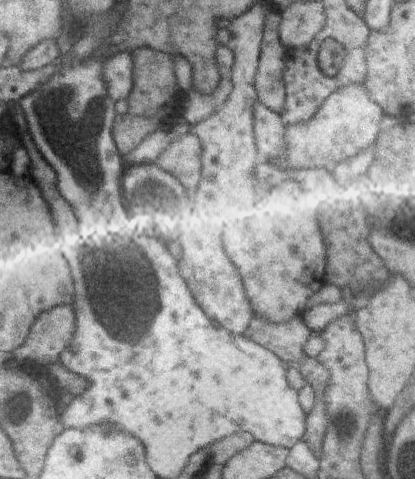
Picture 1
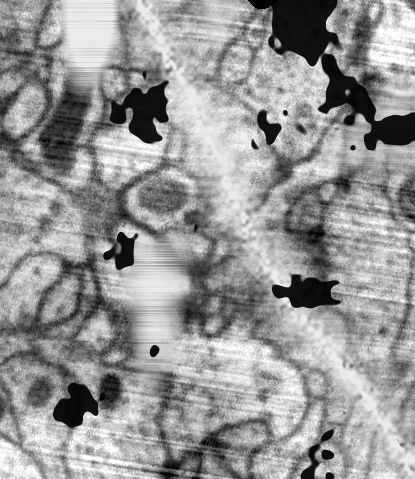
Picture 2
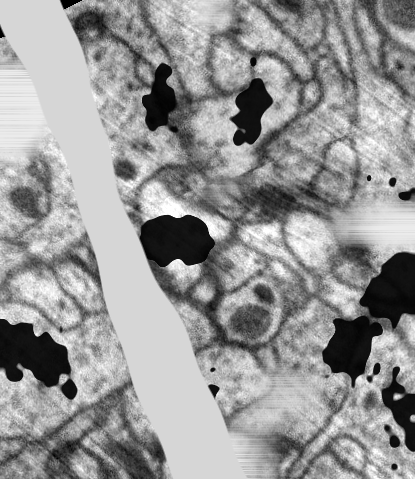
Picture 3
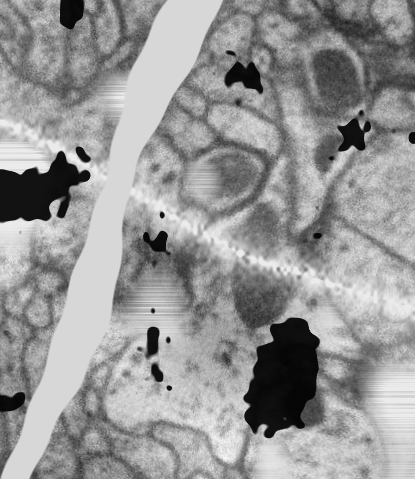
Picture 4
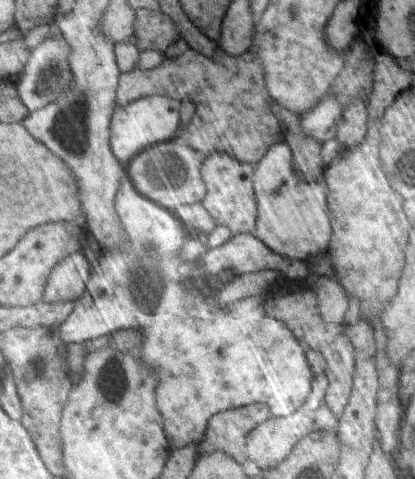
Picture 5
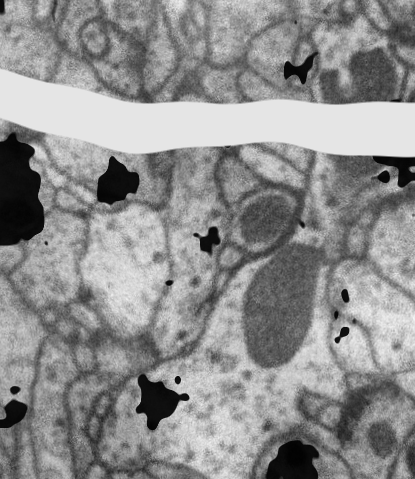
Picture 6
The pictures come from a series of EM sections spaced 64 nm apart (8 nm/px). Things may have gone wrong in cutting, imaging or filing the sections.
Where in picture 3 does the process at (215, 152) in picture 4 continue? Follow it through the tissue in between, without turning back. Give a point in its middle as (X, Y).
(250, 315)

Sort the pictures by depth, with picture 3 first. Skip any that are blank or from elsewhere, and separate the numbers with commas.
3, 2, 5, 4, 6, 1

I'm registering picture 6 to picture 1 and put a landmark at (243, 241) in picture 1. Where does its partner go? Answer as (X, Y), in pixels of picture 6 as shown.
(158, 272)

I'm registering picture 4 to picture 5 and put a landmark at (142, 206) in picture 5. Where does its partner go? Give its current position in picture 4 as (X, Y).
(246, 213)

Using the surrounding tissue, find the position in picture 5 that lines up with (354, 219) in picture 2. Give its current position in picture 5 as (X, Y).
(354, 183)

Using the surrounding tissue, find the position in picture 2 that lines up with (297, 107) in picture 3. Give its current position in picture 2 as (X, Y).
(304, 381)

